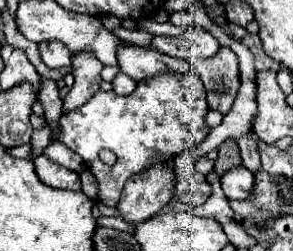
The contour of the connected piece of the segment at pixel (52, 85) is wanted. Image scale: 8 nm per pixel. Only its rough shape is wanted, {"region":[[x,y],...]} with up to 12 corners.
{"region":[[42,76],[40,102],[44,118],[56,138],[58,120],[62,116],[62,100],[58,84]]}

